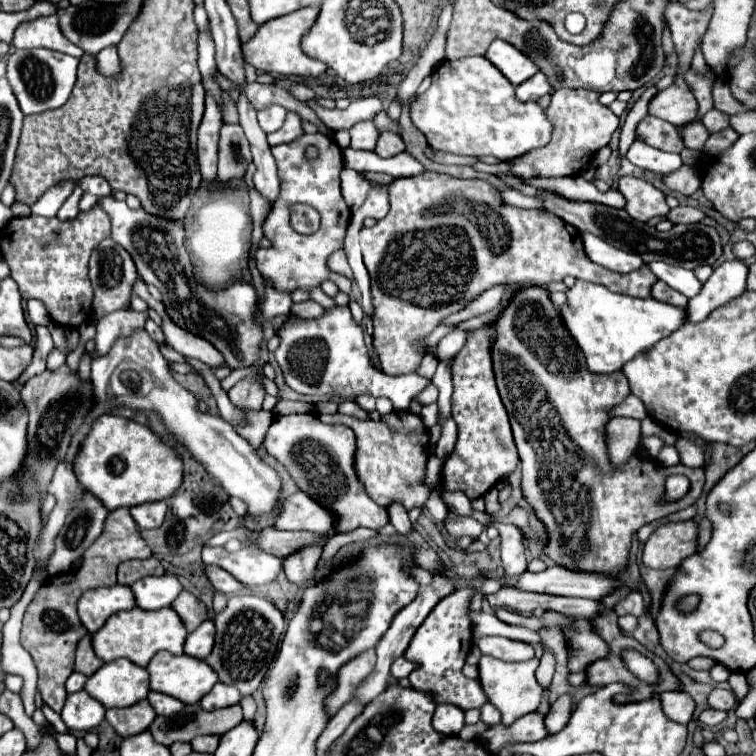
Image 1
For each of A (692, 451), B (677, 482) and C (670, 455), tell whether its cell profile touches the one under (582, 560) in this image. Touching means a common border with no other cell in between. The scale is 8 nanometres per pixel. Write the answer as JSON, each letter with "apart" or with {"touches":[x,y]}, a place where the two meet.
{"A":{"touches":[689,466]},"B":{"touches":[665,480]},"C":{"touches":[665,466]}}

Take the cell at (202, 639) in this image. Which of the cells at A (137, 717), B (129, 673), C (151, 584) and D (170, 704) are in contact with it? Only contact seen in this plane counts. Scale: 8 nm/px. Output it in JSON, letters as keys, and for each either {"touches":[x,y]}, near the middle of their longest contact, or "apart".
{"A":"apart","B":"apart","C":"apart","D":"apart"}

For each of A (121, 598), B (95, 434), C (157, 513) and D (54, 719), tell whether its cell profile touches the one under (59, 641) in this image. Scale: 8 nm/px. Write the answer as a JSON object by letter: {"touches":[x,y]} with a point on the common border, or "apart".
{"A":{"touches":[80,597]},"B":{"touches":[119,508]},"C":{"touches":[133,519]},"D":{"touches":[51,708]}}

